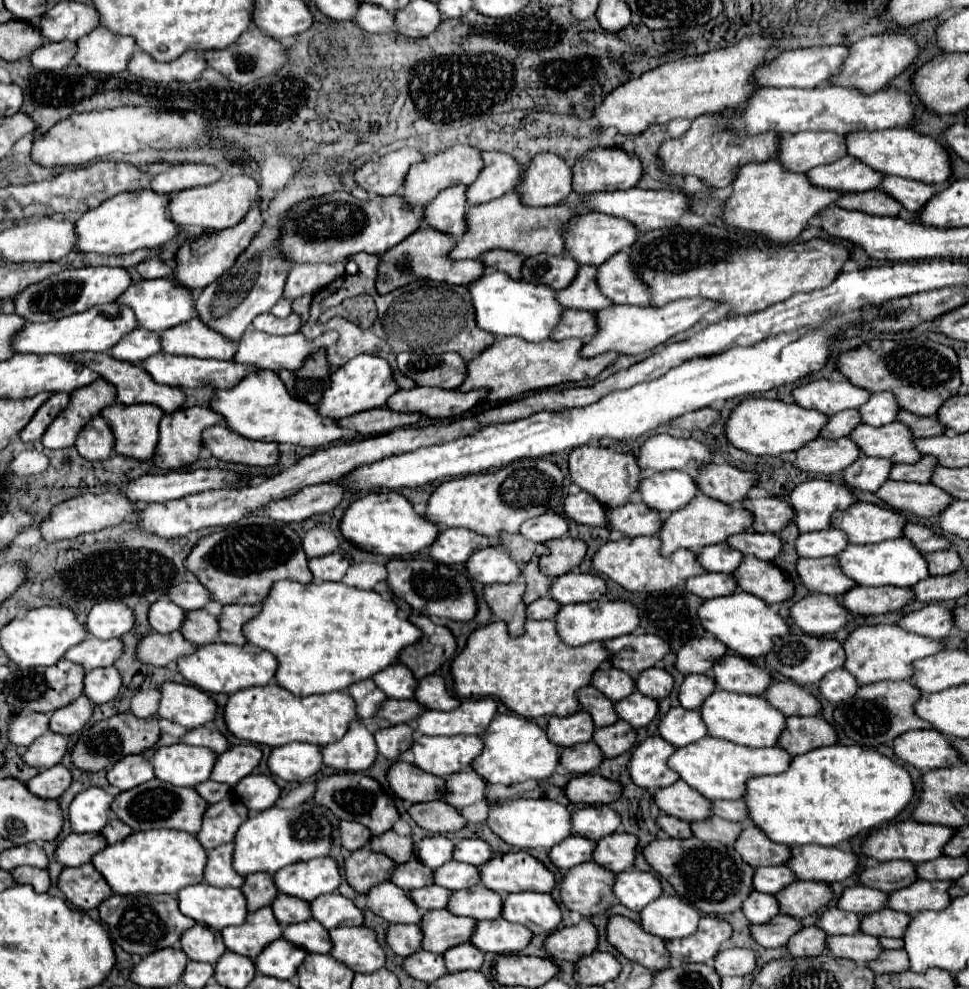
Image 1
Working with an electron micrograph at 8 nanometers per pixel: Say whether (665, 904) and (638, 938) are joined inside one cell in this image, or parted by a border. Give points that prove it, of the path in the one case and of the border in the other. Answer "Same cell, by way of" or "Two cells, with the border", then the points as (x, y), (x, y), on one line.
Two cells, with the border (639, 922), (642, 929), (646, 930), (646, 933), (660, 937), (665, 942)

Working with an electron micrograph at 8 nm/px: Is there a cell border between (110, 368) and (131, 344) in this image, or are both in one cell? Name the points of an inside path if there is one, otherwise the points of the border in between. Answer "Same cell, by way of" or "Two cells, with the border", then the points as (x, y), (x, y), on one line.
Two cells, with the border (109, 352), (109, 354), (112, 357), (115, 357), (116, 359), (141, 364)

